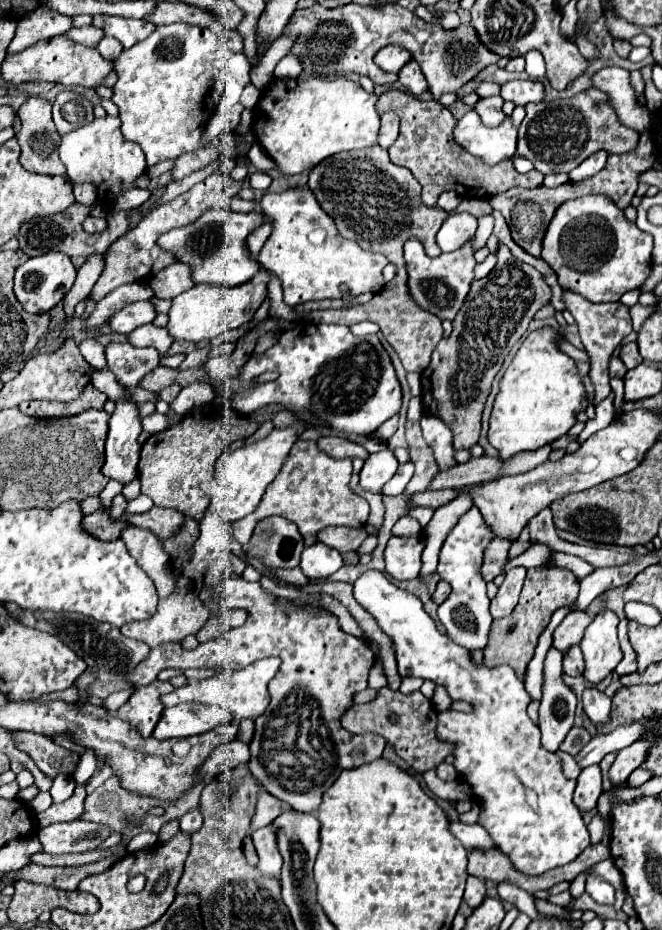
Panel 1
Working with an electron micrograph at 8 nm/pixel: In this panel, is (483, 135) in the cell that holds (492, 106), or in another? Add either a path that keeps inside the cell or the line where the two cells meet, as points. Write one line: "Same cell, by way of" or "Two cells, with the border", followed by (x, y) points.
Two cells, with the border (474, 109), (478, 113), (478, 116), (480, 116), (481, 121), (486, 126), (489, 127), (498, 126), (498, 124), (501, 124), (507, 117)

